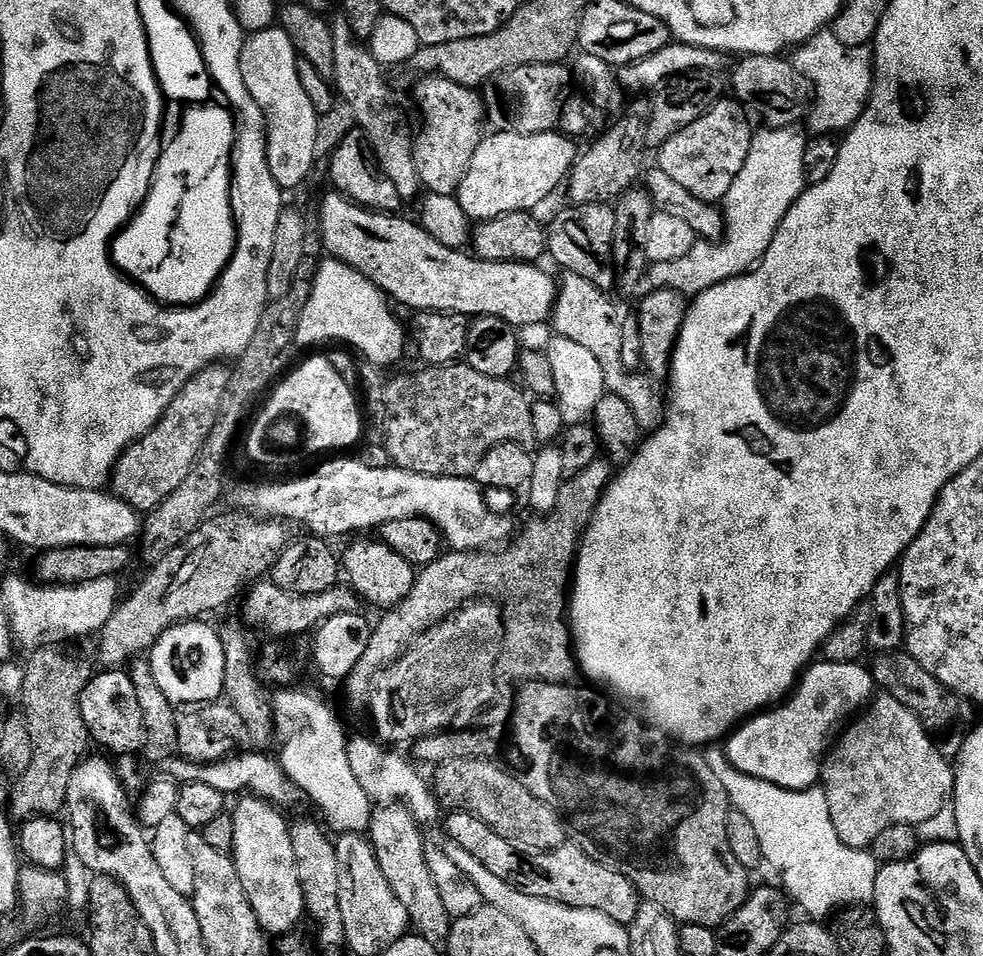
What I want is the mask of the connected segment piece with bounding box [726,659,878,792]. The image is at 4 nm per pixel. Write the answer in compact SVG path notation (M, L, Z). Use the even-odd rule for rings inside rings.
M821 659L801 675L787 699L743 721L727 737L728 760L747 776L786 790L804 792L815 788L821 783L824 761L842 729L877 692L876 679L863 663Z

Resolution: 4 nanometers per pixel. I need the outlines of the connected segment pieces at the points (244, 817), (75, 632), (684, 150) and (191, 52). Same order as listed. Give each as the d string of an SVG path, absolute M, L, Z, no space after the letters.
M251 794L236 801L236 809L232 808L230 812L234 824L230 855L236 862L238 878L242 878L242 890L246 890L250 906L254 906L254 914L260 919L265 933L276 938L285 936L299 929L300 919L304 920L306 916L289 817L274 804Z
M8 576L2 596L2 602L8 607L15 643L27 650L44 650L47 644L60 644L79 636L95 637L104 631L121 600L119 582L108 576L85 584L64 584L61 588L47 588L44 584L31 584L20 576Z
M717 100L709 112L698 118L698 122L690 122L690 126L661 143L658 167L698 199L723 201L750 154L754 127L748 121L748 116L750 117L749 109L739 100Z
M171 3L162 4L158 10L162 14L156 16L155 22L152 21L152 12L140 12L150 40L150 52L156 52L154 68L160 68L158 79L164 80L164 88L168 88L172 96L180 96L180 100L200 100L200 96L208 96L208 67L196 33Z

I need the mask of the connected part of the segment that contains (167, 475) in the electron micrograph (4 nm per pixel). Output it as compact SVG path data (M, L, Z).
M209 366L201 370L196 377L186 384L184 389L170 402L170 406L164 411L158 423L153 426L140 440L135 440L123 454L120 461L112 471L110 488L119 500L125 500L127 504L135 508L141 514L151 513L152 509L174 494L182 482L190 474L190 470L196 465L196 459L204 448L204 443L210 438L210 430L214 430L214 422L218 418L218 410L224 404L224 395L228 393L229 369L224 366Z

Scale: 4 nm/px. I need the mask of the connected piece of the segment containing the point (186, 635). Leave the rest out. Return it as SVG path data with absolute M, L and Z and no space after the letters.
M203 619L185 620L182 624L175 624L150 650L152 676L162 686L162 694L170 698L170 702L177 706L183 704L200 704L207 706L219 701L224 696L223 644L219 641L219 634L215 627L204 624Z

